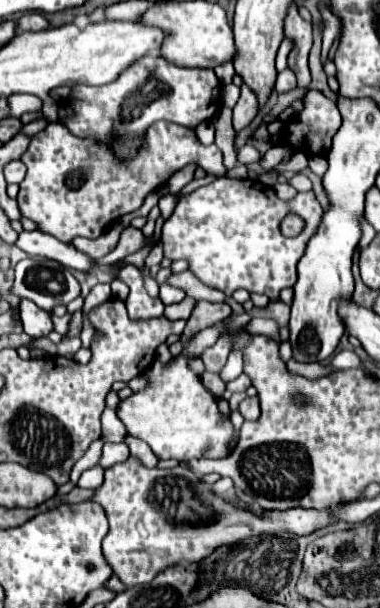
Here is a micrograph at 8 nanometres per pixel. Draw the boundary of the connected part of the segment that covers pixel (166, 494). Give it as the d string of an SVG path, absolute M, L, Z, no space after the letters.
M132 455L126 461L116 463L116 465L106 469L104 483L94 491L90 501L102 505L104 511L106 511L110 531L102 541L102 551L104 551L104 557L106 557L108 565L112 567L114 575L126 587L148 583L160 571L164 571L166 567L178 565L180 561L202 561L202 559L210 557L218 547L234 545L234 543L240 543L248 537L278 535L278 533L294 533L296 537L310 535L310 533L330 525L334 521L336 511L342 505L346 505L346 503L338 503L338 505L330 505L330 507L324 507L324 509L290 507L290 509L284 509L284 511L262 509L262 515L256 515L250 509L244 509L240 505L230 503L226 497L214 495L212 489L196 473L192 473L186 467L178 465L174 469L158 469L158 467L148 469L148 467L142 465L140 459L136 459Z

